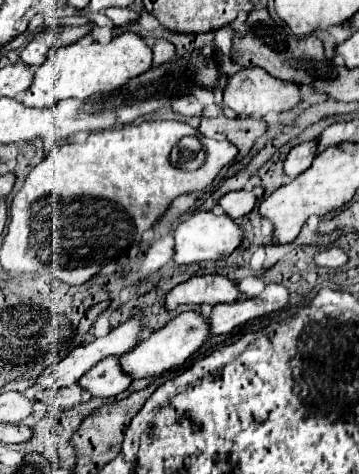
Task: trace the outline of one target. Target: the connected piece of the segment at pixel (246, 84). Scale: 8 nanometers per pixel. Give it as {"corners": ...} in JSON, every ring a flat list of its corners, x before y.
{"corners":[[243,68,237,74,233,74,223,90,225,106,229,106,235,114,247,114,255,118,263,118,269,112,285,112,289,108,295,108,301,102,299,86,293,82,283,82,273,78,261,68]]}

